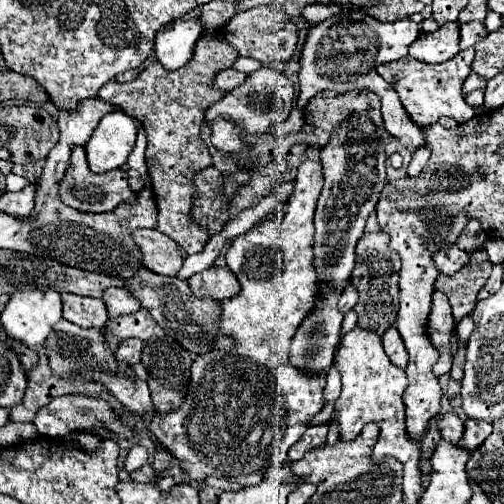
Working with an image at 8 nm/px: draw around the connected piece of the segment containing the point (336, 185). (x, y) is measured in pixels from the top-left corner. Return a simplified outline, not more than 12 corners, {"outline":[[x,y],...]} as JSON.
{"outline":[[353,115],[321,149],[317,307],[289,363],[327,373],[337,303],[387,179],[383,131]]}

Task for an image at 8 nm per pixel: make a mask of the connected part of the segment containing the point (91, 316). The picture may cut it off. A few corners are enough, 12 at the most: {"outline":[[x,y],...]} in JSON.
{"outline":[[63,293],[63,317],[79,327],[105,327],[101,299]]}

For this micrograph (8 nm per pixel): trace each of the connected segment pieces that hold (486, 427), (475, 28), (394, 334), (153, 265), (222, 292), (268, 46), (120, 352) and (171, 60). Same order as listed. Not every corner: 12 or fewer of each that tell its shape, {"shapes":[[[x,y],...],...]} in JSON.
{"shapes":[[[467,419],[463,447],[477,449],[489,435],[489,421]],[[483,23],[461,25],[461,49],[475,45],[487,35]],[[397,327],[383,335],[387,357],[405,369],[407,351]],[[137,229],[143,265],[175,277],[181,247],[159,229]],[[217,265],[187,283],[195,297],[221,301],[239,293],[231,269]],[[279,7],[237,13],[221,35],[241,57],[289,61],[299,29]],[[125,339],[115,353],[117,361],[137,365],[141,361],[141,339]],[[177,19],[157,31],[155,59],[183,67],[201,37],[197,19]]]}

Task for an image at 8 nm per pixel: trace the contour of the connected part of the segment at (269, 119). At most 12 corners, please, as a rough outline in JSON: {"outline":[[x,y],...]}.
{"outline":[[261,67],[205,119],[227,115],[253,135],[289,117],[293,83]]}

